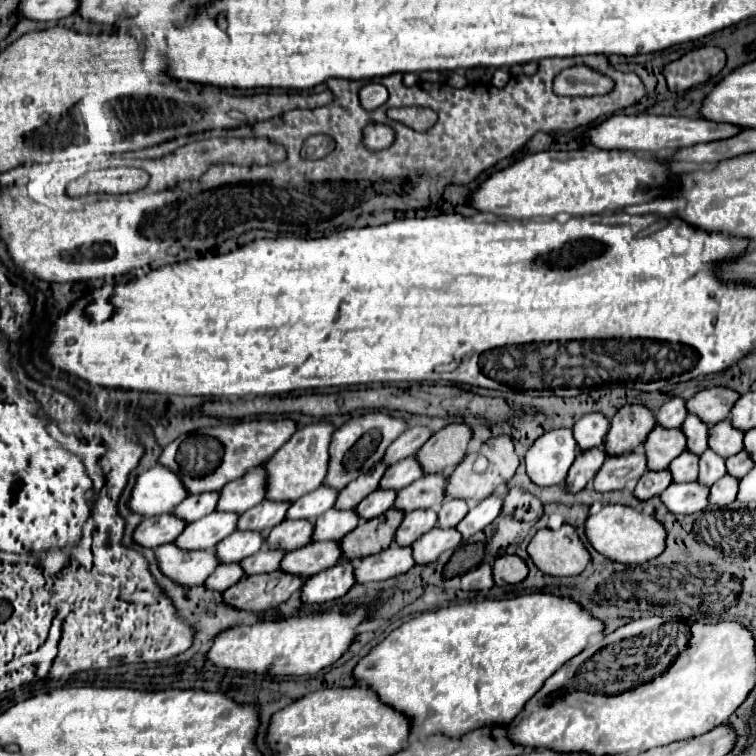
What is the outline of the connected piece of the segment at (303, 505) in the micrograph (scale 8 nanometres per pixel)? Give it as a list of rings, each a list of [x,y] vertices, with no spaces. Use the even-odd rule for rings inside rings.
[[[316,489],[304,497],[300,497],[300,501],[294,501],[286,513],[286,519],[306,519],[306,521],[316,521],[322,513],[326,513],[328,509],[334,507],[336,503],[336,495],[332,493],[332,489]]]

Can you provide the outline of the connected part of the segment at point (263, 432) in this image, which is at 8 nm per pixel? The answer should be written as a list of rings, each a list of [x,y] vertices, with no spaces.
[[[260,419],[260,421],[238,421],[238,423],[232,423],[232,425],[220,425],[220,429],[216,431],[216,435],[218,435],[218,441],[220,441],[220,445],[224,449],[224,455],[222,455],[218,467],[212,473],[208,473],[204,477],[190,477],[190,475],[182,475],[180,473],[180,467],[176,463],[176,451],[180,447],[182,439],[176,439],[174,443],[170,443],[162,451],[160,465],[164,465],[170,471],[174,471],[180,477],[184,489],[190,495],[198,495],[198,493],[204,493],[204,491],[220,491],[226,483],[230,483],[230,481],[238,479],[238,477],[246,475],[250,469],[254,469],[260,463],[268,461],[268,457],[272,457],[294,435],[294,431],[296,431],[296,423],[290,421],[290,419],[284,419],[284,421]]]

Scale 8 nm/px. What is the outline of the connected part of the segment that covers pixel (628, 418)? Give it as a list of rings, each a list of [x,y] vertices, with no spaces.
[[[644,405],[622,407],[614,415],[612,427],[606,435],[606,445],[604,445],[606,455],[614,457],[614,455],[624,455],[634,451],[646,441],[654,425],[656,425],[656,419],[652,411],[646,409]]]

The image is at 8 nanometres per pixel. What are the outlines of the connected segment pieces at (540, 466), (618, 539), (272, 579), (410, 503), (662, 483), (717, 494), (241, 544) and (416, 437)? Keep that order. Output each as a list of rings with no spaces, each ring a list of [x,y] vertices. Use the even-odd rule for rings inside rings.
[[[552,429],[538,437],[524,455],[530,481],[538,487],[560,485],[576,459],[576,439],[570,429]]]
[[[604,505],[596,515],[590,515],[584,523],[590,545],[616,563],[640,565],[656,559],[664,551],[664,527],[652,517],[626,505]]]
[[[272,571],[252,577],[242,577],[236,585],[222,593],[226,605],[238,611],[266,611],[274,609],[298,591],[302,585],[300,577]]]
[[[444,473],[440,475],[422,475],[412,485],[404,487],[396,501],[394,509],[398,511],[416,511],[416,509],[436,509],[444,501]]]
[[[646,471],[634,487],[634,497],[640,501],[652,499],[652,497],[660,495],[672,483],[670,479],[672,479],[672,475],[668,471]]]
[[[724,475],[720,481],[716,481],[716,485],[710,487],[710,495],[708,495],[708,503],[716,505],[720,509],[728,507],[734,499],[736,499],[736,485],[740,481],[736,481],[734,477]]]
[[[236,531],[228,535],[220,545],[216,545],[216,557],[220,563],[240,563],[242,559],[254,555],[264,545],[264,535],[252,531]]]
[[[412,427],[412,429],[406,429],[384,453],[382,457],[382,463],[384,465],[394,465],[410,455],[416,455],[416,451],[428,441],[432,433],[426,429],[426,427]]]

